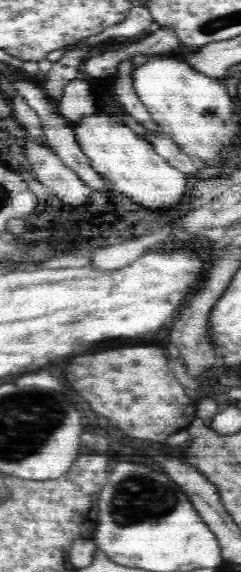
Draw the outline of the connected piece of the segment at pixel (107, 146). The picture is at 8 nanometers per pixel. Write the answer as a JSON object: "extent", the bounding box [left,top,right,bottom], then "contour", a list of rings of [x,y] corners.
{"extent":[72,115,186,211],"contour":[[[87,115],[79,124],[72,126],[76,141],[82,151],[91,159],[91,166],[100,174],[108,177],[120,194],[126,193],[130,200],[150,209],[166,211],[180,205],[186,197],[186,174],[174,169],[168,160],[155,152],[152,144],[142,139],[117,117]]]}

